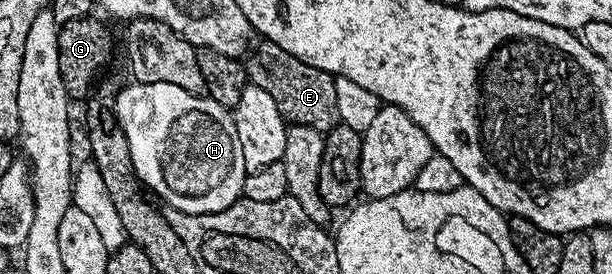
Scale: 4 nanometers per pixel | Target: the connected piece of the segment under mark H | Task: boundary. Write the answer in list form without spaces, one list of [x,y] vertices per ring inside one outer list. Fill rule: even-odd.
[[[158,78],[144,83],[148,84],[121,87],[114,97],[116,120],[130,146],[132,171],[141,185],[153,197],[161,196],[167,207],[177,208],[186,214],[214,214],[241,199],[246,169],[231,111],[214,102],[207,94],[187,92],[182,90],[182,86],[174,86]]]

